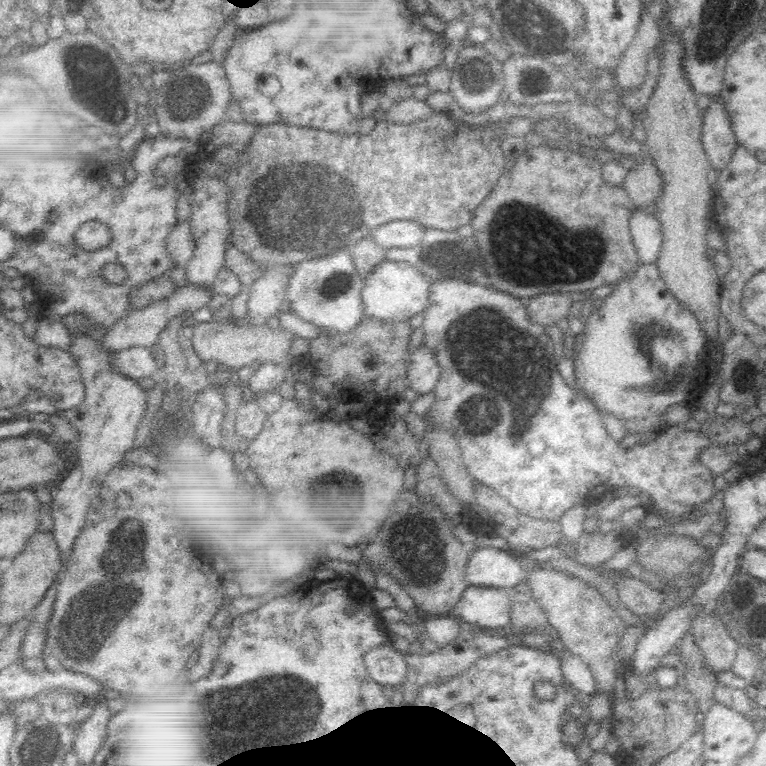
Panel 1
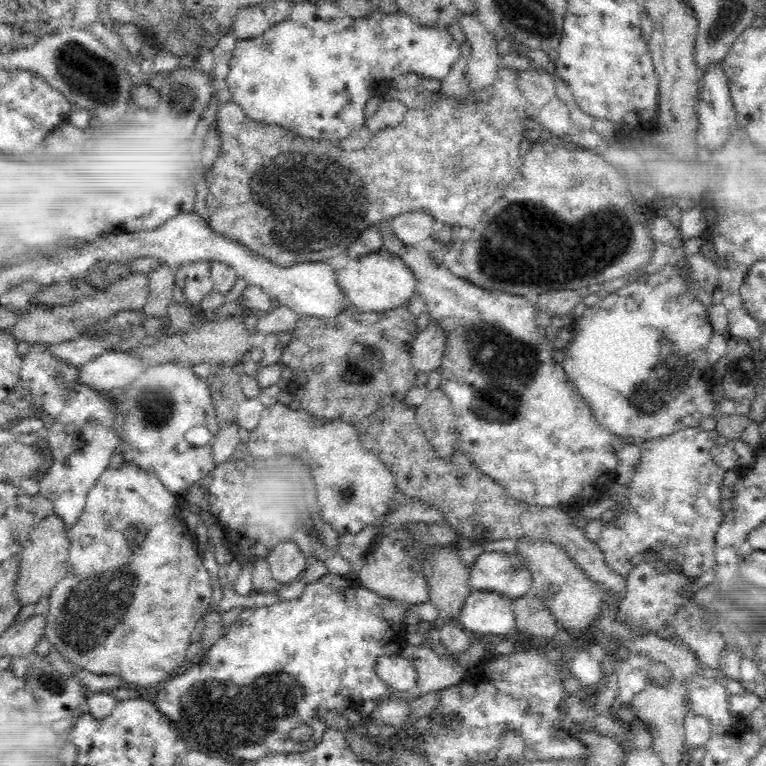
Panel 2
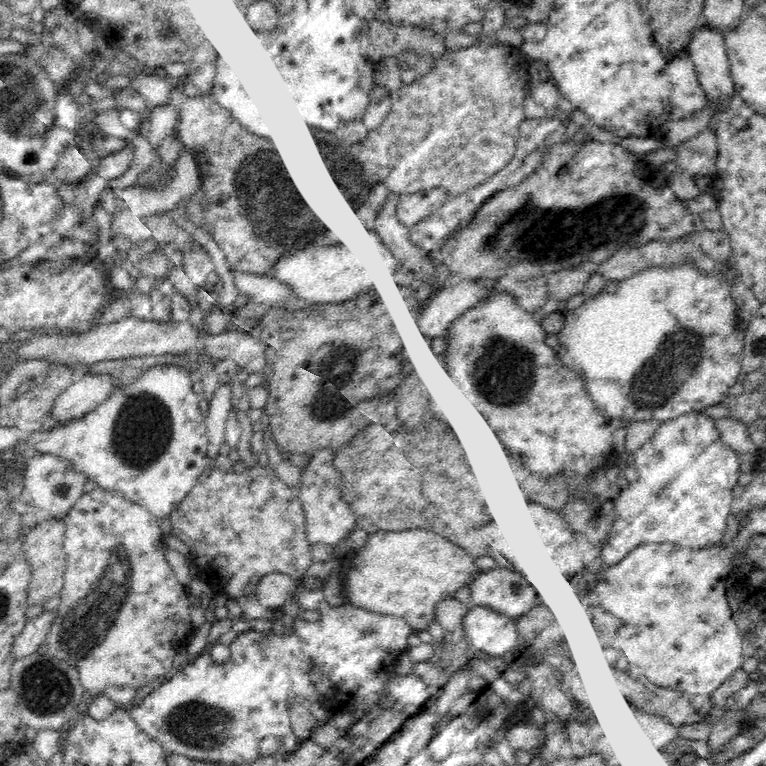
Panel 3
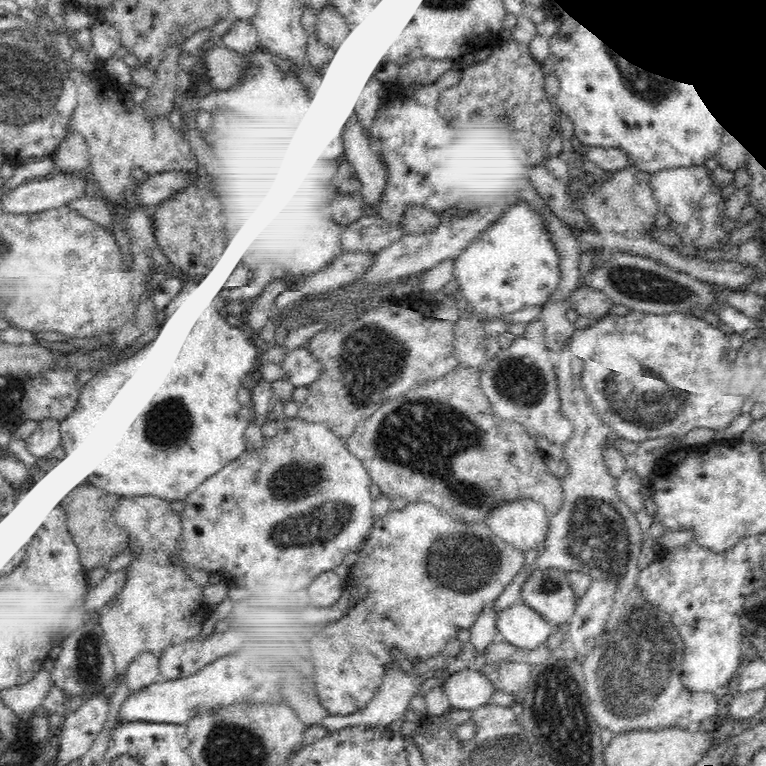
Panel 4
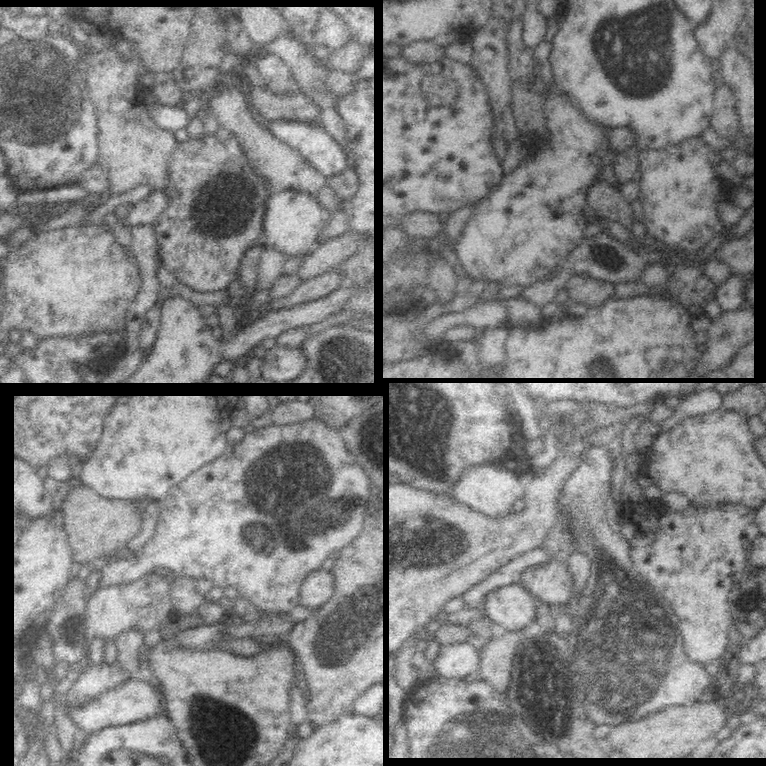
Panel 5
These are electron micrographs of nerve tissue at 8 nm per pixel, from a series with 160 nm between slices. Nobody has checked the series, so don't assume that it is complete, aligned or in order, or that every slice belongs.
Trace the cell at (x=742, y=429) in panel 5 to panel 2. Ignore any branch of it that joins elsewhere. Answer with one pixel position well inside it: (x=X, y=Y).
(x=675, y=495)

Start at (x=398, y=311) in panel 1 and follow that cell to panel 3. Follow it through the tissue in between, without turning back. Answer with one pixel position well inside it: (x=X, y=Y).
(x=329, y=275)

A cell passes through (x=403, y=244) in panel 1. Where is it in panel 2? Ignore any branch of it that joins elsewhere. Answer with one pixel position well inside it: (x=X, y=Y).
(x=414, y=228)

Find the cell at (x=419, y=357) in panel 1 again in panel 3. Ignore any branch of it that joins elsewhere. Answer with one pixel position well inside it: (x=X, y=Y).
(x=455, y=300)

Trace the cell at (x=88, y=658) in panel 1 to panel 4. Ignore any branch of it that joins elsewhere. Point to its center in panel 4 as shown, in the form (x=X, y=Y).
(x=162, y=606)

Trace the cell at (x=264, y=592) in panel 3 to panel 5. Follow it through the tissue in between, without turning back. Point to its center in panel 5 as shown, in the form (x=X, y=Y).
(x=317, y=588)

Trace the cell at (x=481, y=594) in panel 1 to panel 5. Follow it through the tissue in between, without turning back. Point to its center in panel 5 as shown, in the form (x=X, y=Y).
(x=513, y=608)

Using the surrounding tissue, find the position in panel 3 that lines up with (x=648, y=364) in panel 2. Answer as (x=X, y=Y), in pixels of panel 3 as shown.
(x=662, y=343)

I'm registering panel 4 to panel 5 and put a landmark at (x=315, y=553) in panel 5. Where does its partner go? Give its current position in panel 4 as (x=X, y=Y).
(x=328, y=555)

